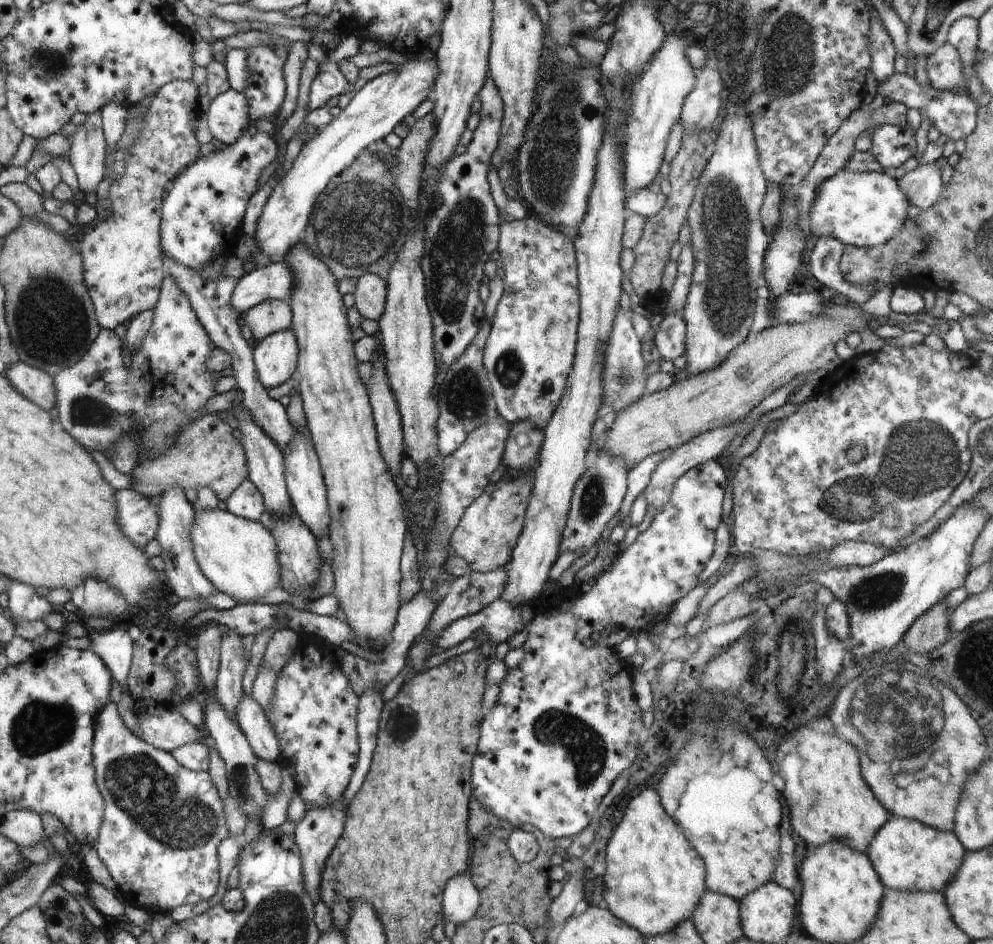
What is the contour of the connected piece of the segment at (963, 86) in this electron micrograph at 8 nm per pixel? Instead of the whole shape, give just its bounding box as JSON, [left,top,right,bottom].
[927,41,970,95]

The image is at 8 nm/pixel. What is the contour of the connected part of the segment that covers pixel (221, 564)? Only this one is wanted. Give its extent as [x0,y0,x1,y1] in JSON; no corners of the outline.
[191,507,281,605]

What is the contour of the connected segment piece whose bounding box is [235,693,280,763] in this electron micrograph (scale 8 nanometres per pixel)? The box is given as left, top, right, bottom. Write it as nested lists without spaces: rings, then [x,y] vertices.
[[[244,694],[238,705],[235,720],[259,760],[275,763],[280,756],[277,734],[262,707],[251,694]]]

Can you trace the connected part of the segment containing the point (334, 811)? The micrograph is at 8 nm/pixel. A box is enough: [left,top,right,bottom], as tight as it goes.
[295,796,346,903]

